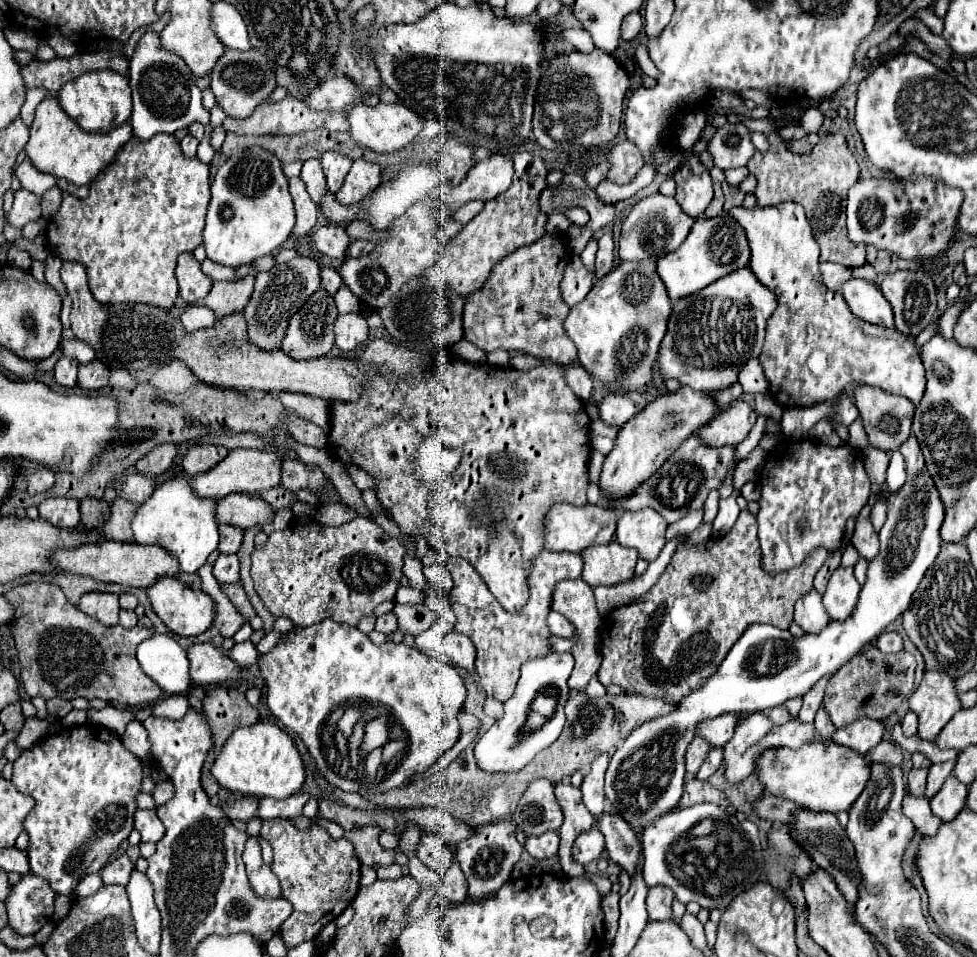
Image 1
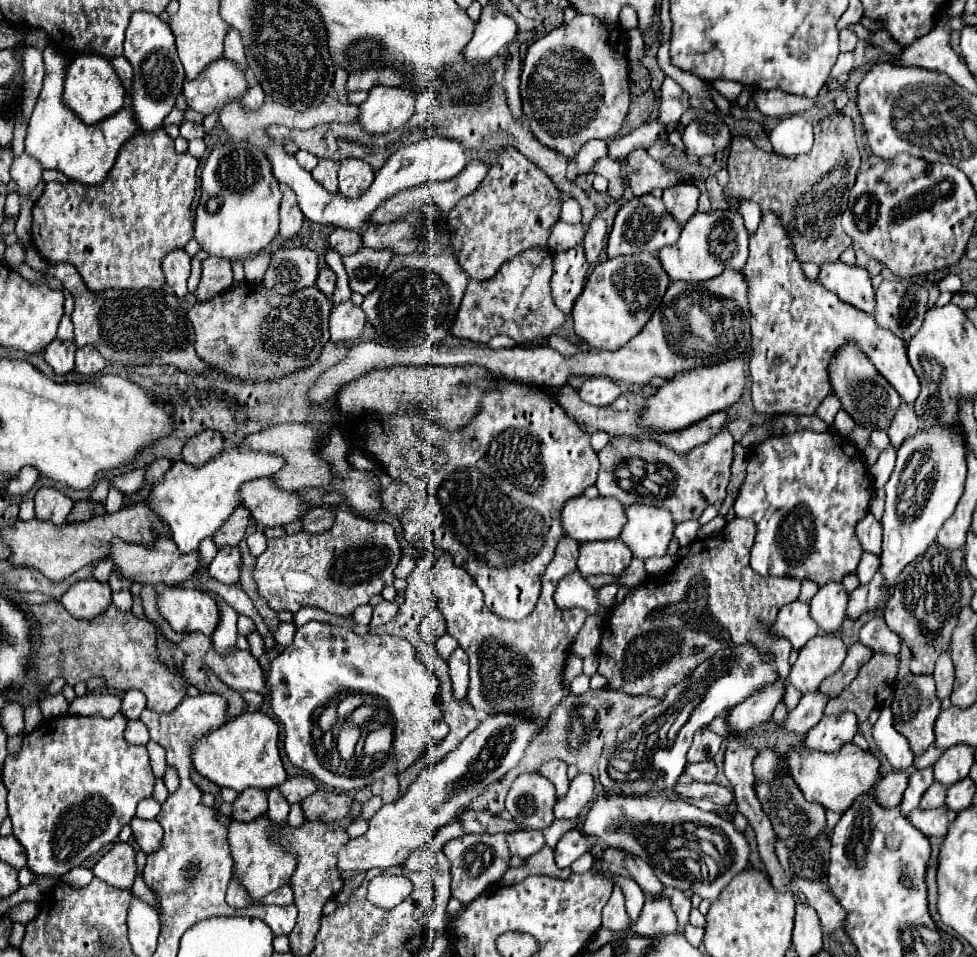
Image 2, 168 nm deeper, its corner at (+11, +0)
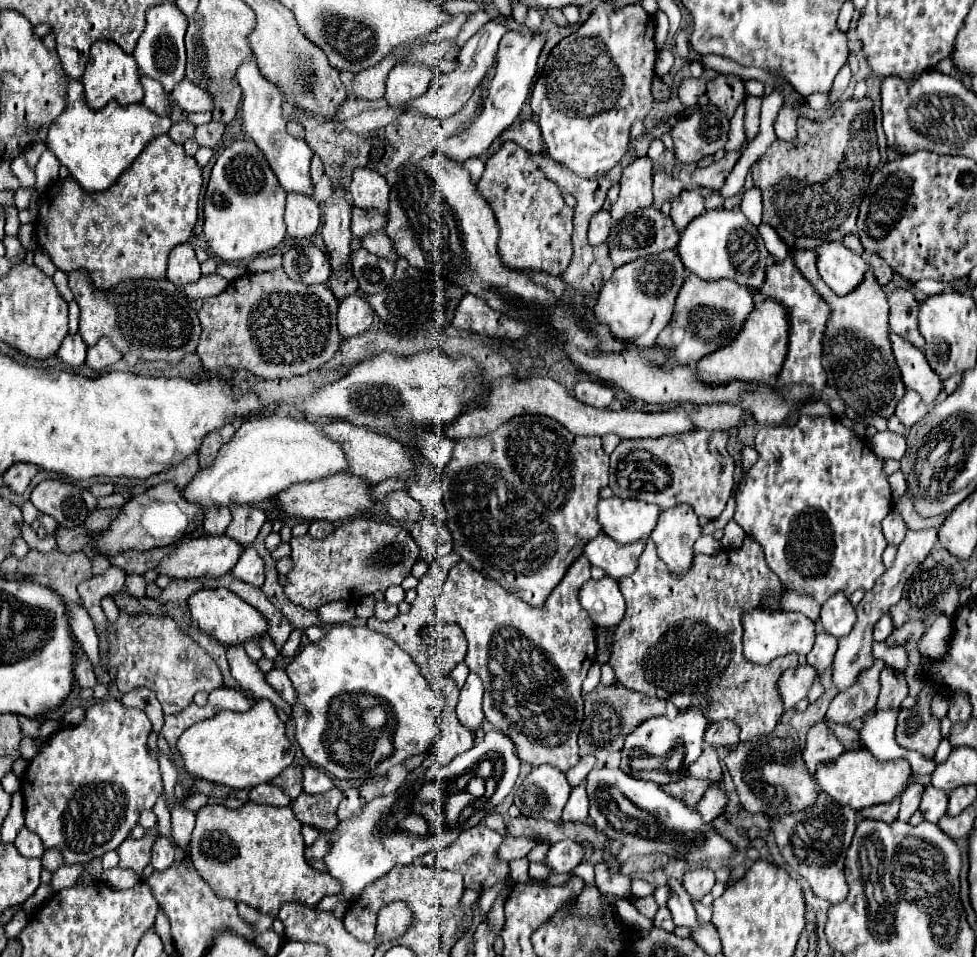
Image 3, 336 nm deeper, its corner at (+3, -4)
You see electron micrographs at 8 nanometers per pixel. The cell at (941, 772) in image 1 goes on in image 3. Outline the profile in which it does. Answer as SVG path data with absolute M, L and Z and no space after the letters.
M915 781L901 793L901 809L899 809L899 821L909 821L909 817L919 809L921 795L925 791L925 785Z

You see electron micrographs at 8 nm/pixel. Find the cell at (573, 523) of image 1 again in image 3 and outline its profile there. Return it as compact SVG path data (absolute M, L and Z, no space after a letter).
M609 497L599 501L597 511L605 535L619 543L635 543L651 535L663 509L655 503Z

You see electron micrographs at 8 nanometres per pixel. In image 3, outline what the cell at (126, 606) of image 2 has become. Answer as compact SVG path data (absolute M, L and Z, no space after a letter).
M129 573L125 587L127 587L127 593L131 593L133 597L143 597L145 595L145 577L137 573Z

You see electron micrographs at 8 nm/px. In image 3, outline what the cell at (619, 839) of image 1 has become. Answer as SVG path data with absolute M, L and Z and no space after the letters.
M671 879L669 885L673 889L673 895L671 895L667 907L673 913L675 925L685 925L685 927L691 929L691 933L695 933L701 927L701 923L697 921L697 911L695 911L695 905L693 905L691 897L687 897L687 891L683 889L683 885L679 881Z

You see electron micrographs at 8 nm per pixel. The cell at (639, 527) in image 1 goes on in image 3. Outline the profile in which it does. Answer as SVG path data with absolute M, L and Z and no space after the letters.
M677 505L661 513L651 539L657 545L659 557L671 573L683 575L693 565L693 545L701 535L699 517L689 505Z

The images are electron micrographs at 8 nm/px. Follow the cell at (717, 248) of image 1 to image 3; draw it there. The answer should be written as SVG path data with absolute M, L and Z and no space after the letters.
M713 209L699 215L687 229L681 233L679 257L685 263L687 271L703 279L733 279L739 285L759 289L765 281L767 255L763 237L757 227L747 221L741 209Z

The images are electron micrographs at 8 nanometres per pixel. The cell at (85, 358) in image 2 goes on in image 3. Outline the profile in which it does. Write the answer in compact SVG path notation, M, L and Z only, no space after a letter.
M107 337L99 339L93 347L87 349L87 365L95 371L101 371L113 363L117 363L121 359L121 353L111 345L111 341L107 341Z

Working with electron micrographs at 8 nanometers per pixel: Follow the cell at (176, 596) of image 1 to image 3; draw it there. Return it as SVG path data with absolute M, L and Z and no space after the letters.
M223 587L215 591L197 591L195 595L189 597L189 609L199 629L227 647L243 645L251 639L259 641L263 635L267 635L267 629L269 629L269 621L265 621L265 617L259 611L255 611L249 603L245 603L241 597L237 597L235 593Z

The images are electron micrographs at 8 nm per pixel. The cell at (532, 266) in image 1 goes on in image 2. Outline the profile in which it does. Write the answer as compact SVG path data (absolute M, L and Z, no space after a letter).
M527 249L527 253L519 253L519 257L503 263L495 277L487 281L469 281L451 333L459 339L469 339L483 345L493 335L507 335L517 345L549 339L559 333L565 323L565 313L557 309L551 299L551 275L553 255L545 249Z

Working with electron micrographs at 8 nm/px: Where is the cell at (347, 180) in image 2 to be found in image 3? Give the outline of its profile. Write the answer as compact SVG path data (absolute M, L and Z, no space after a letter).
M355 169L351 183L353 205L363 207L365 211L375 209L379 213L387 213L389 209L389 185L383 175L373 169Z

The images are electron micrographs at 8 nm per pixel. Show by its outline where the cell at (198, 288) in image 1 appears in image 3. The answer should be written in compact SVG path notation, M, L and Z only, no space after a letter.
M181 243L173 247L169 253L167 279L175 285L187 285L197 281L199 277L201 277L201 269L193 247L189 243Z

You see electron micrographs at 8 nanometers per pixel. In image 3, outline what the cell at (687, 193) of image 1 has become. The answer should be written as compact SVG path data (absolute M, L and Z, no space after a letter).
M687 189L671 201L671 219L679 233L683 233L683 229L703 211L703 195L699 189Z

